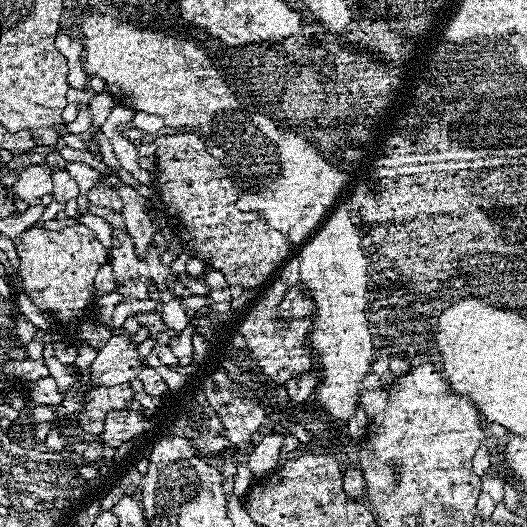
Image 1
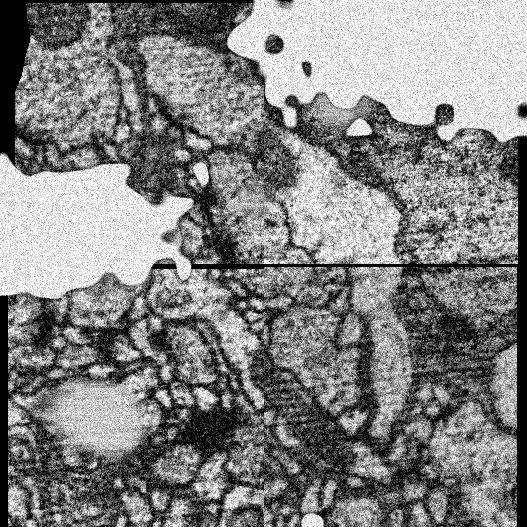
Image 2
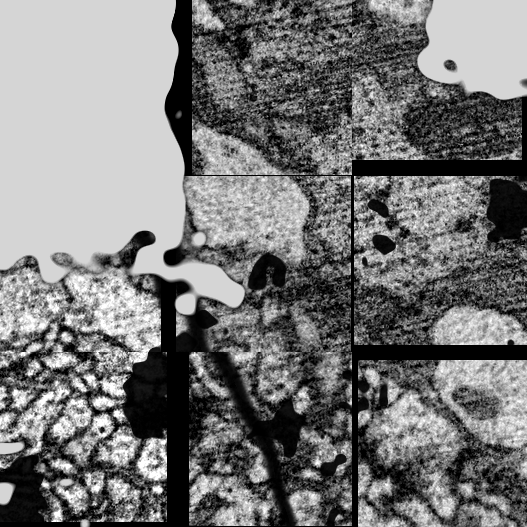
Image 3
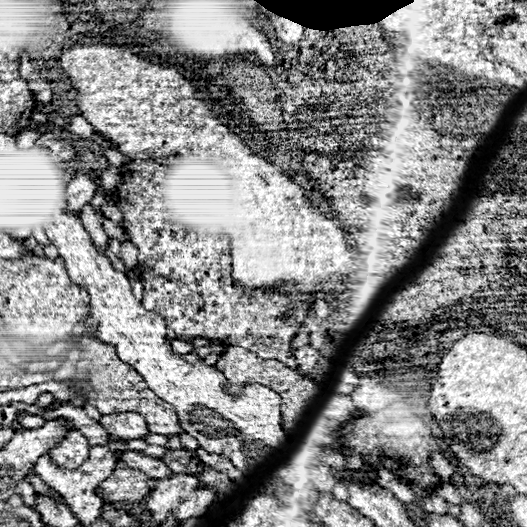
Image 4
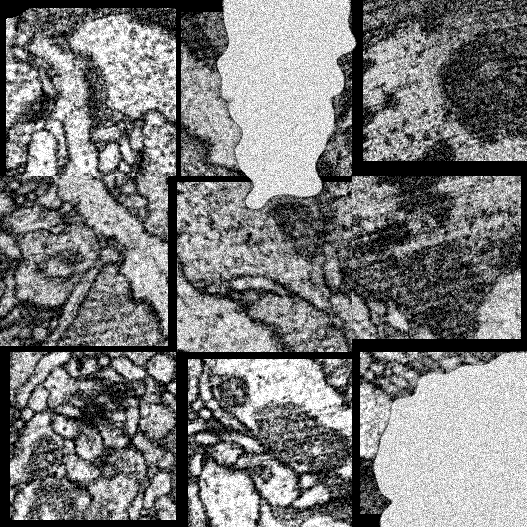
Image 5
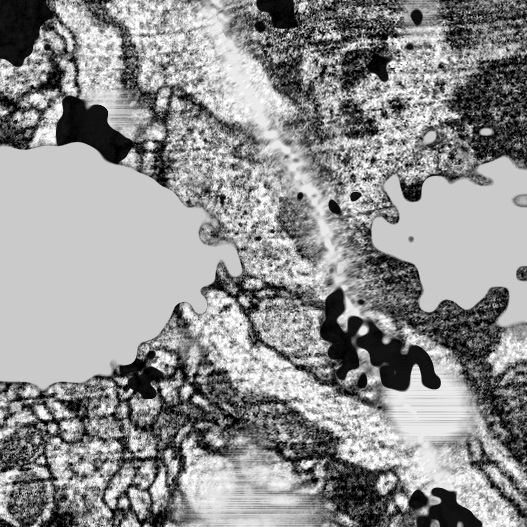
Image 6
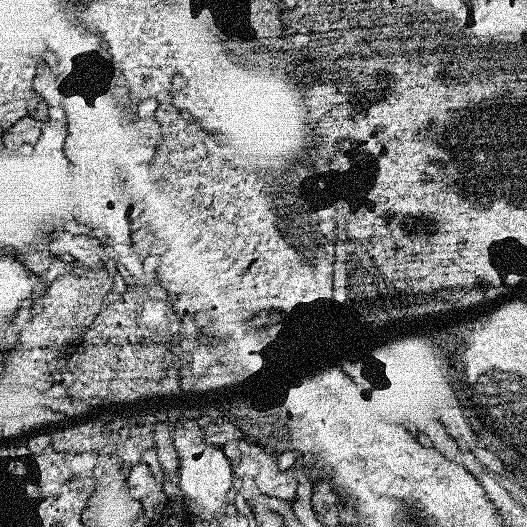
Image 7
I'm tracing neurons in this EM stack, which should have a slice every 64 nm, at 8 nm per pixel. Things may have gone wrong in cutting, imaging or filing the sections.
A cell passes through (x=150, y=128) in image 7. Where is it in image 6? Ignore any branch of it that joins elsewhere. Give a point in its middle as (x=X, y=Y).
(x=144, y=116)

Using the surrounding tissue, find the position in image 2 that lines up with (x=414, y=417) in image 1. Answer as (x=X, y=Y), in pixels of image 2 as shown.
(x=458, y=454)

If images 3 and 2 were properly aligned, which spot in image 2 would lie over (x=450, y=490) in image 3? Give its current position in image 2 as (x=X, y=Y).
(x=505, y=506)

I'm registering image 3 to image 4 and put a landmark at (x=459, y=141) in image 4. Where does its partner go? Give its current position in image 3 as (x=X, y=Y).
(x=402, y=75)

